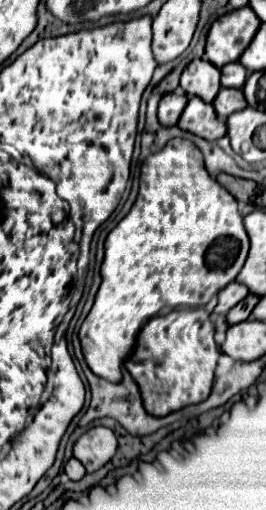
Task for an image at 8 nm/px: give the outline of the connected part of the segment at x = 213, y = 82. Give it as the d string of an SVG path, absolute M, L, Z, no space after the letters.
M194 59L180 77L180 87L186 95L196 95L206 103L212 103L220 91L220 69L210 61Z

